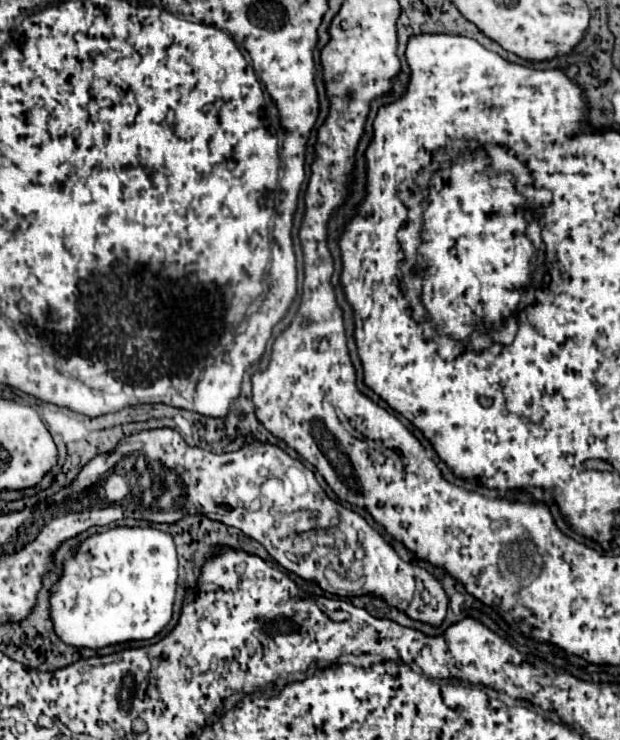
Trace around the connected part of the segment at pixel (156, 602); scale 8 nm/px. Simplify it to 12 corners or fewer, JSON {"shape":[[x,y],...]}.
{"shape":[[157,528],[79,544],[51,590],[71,646],[157,636],[177,552]]}

